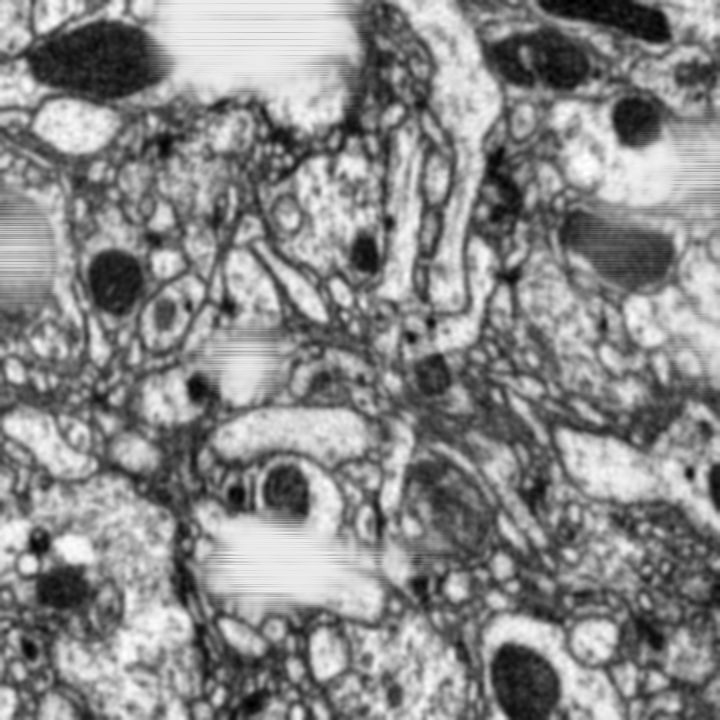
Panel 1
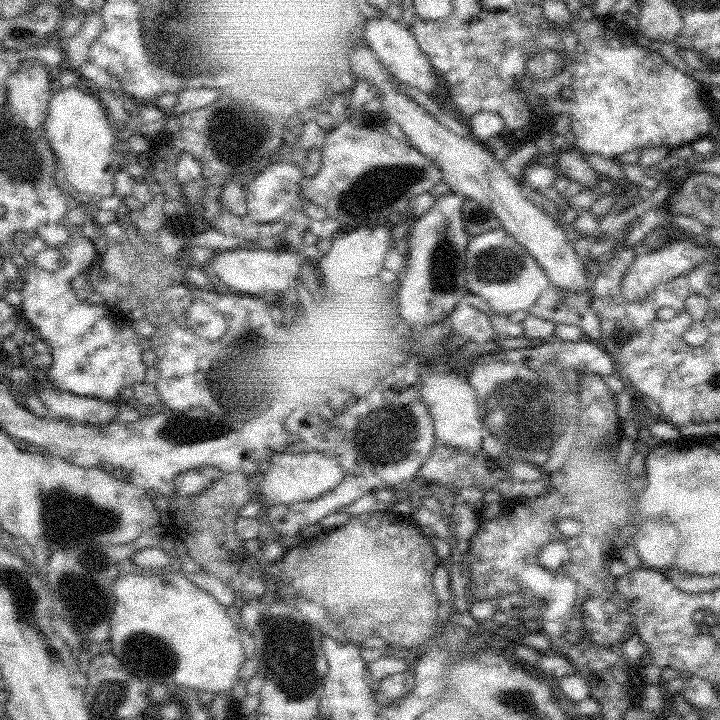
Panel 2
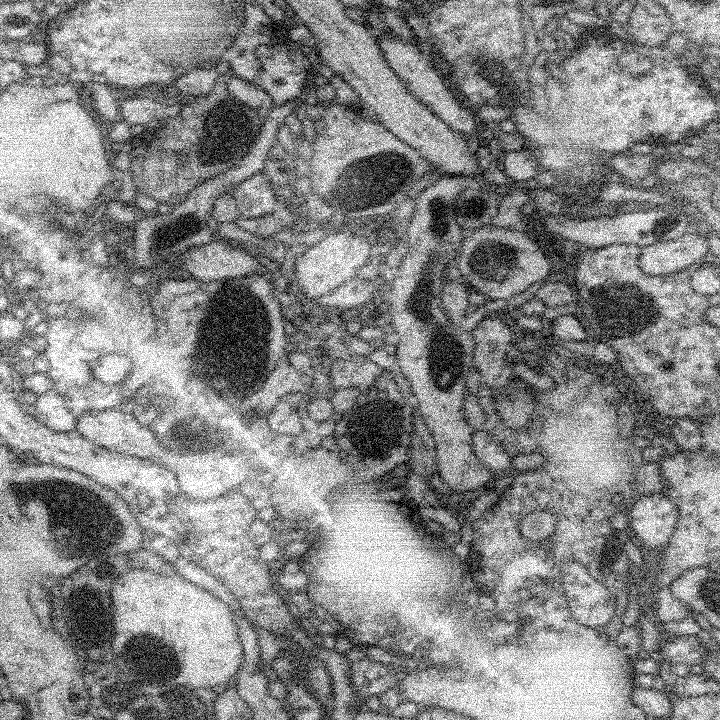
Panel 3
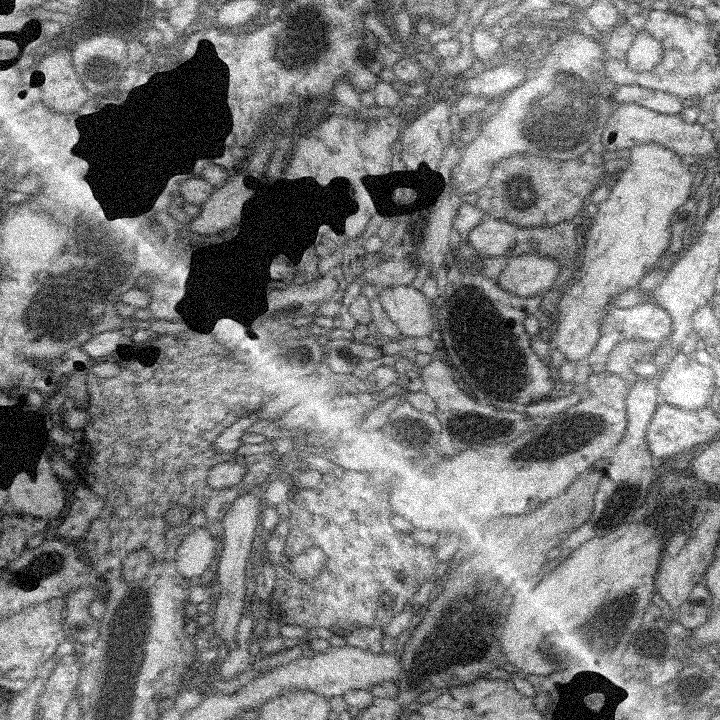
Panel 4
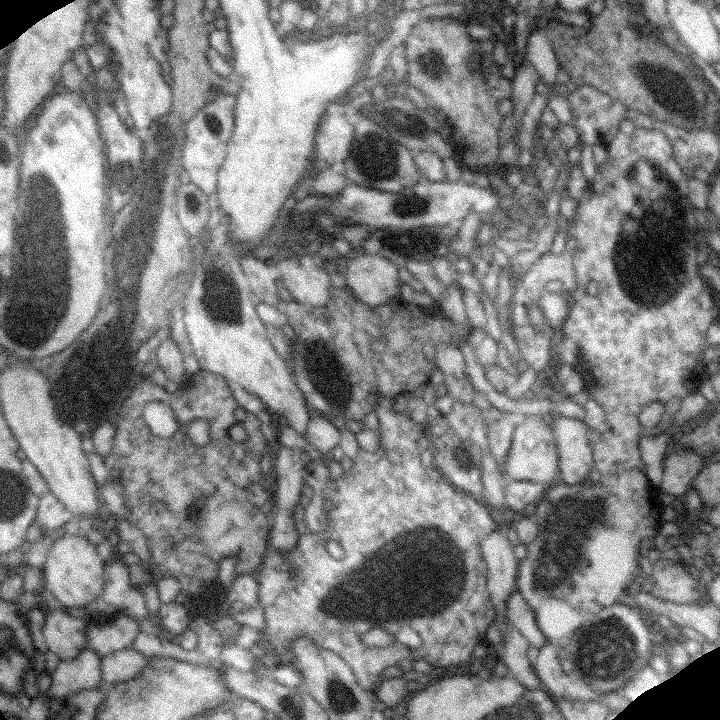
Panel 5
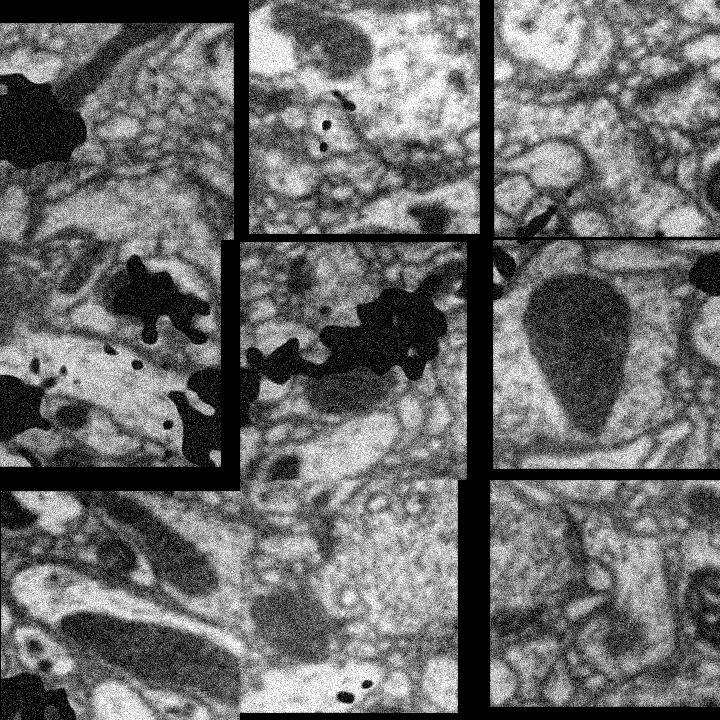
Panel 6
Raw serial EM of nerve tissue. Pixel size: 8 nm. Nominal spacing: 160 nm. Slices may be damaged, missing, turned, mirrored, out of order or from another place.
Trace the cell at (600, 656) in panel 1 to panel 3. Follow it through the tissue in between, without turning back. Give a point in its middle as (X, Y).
(652, 520)

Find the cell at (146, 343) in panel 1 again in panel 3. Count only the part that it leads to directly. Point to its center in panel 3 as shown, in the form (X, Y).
(256, 198)

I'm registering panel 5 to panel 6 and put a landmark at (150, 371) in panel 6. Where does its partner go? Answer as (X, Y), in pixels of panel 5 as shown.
(278, 184)

